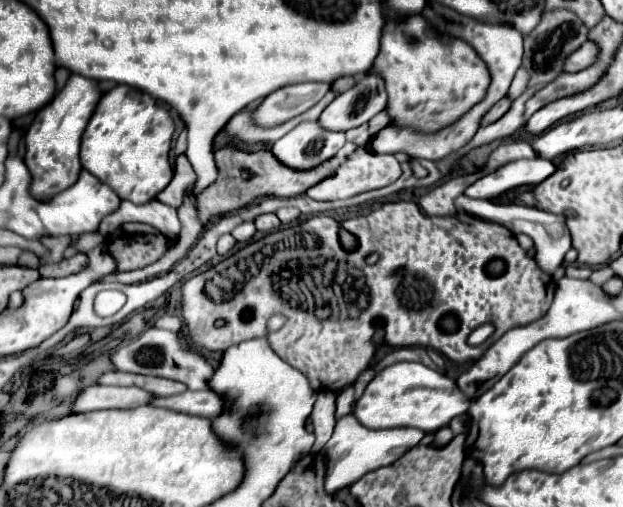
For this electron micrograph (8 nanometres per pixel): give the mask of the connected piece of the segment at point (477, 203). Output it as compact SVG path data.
M459 196L455 200L455 206L459 206L461 210L465 210L467 214L471 214L475 218L501 224L501 226L511 230L513 234L523 232L523 234L531 236L533 242L535 242L535 260L541 266L541 270L545 270L547 274L553 274L563 264L563 256L571 248L571 236L569 236L569 230L565 226L565 216L561 216L561 214L545 212L545 210L535 208L535 206L495 204L495 202L489 202L489 200L475 200L475 198L469 198L469 196Z

